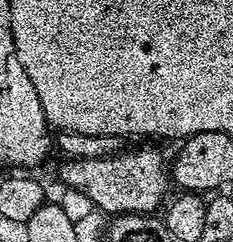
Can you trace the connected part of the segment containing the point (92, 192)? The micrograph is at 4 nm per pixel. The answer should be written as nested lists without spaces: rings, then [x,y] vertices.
[[[139,146],[136,150],[124,148],[110,158],[72,158],[62,164],[59,178],[63,186],[79,190],[92,207],[107,216],[151,214],[159,205],[162,207],[168,197],[169,162],[155,146]]]

